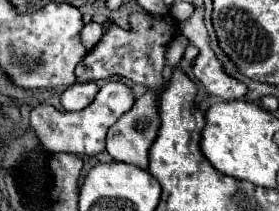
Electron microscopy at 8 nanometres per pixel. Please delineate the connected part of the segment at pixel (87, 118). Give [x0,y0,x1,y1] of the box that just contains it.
[30,83,134,157]

